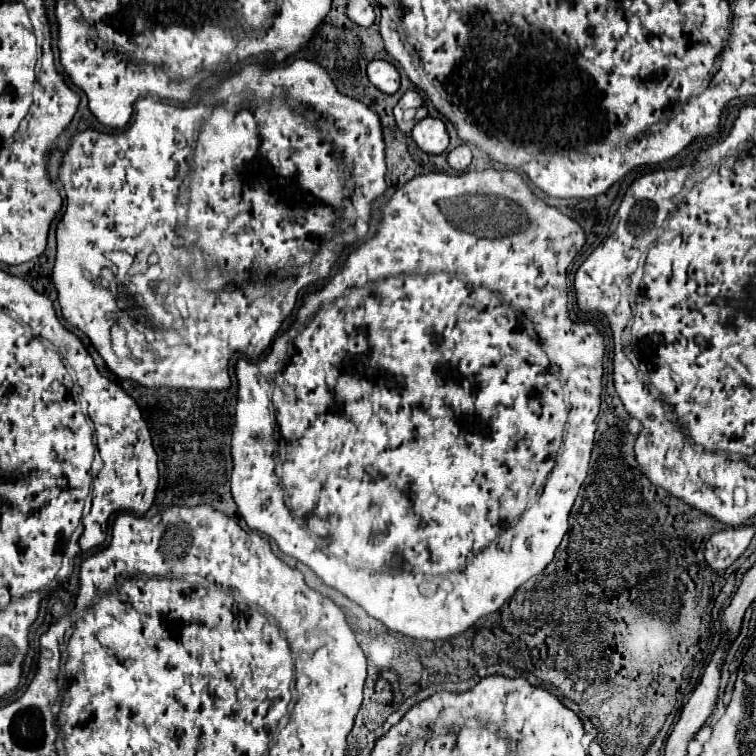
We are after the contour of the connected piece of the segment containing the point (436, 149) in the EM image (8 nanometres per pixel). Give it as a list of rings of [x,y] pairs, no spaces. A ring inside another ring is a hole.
[[[427,116],[419,122],[415,122],[413,132],[411,132],[415,144],[429,154],[441,154],[449,146],[449,134],[445,128],[445,122],[441,118]]]

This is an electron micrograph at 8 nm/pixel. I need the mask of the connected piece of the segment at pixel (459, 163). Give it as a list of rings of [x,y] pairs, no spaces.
[[[463,144],[463,146],[457,146],[455,150],[449,152],[447,162],[449,162],[449,166],[451,166],[453,170],[457,170],[457,172],[467,170],[469,164],[471,164],[471,148],[465,146],[465,144]]]

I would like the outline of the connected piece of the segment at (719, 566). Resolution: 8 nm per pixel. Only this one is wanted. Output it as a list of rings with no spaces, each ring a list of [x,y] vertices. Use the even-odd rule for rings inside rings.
[[[753,526],[727,528],[711,536],[705,544],[705,560],[713,572],[725,572],[749,546],[755,534]]]

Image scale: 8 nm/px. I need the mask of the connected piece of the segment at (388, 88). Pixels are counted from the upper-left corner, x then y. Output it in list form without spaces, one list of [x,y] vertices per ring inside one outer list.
[[[373,60],[367,66],[369,82],[385,94],[395,94],[399,90],[399,72],[387,60]]]

